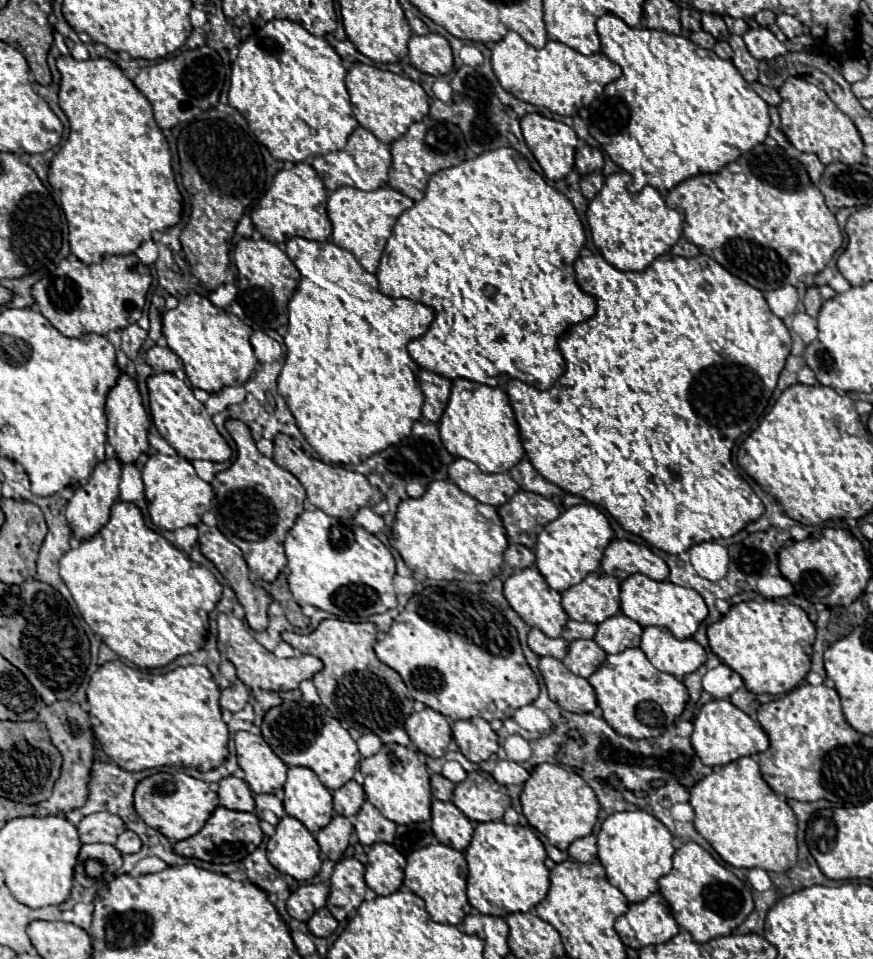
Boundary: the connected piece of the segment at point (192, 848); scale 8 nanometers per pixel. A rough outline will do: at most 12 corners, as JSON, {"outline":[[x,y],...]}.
{"outline":[[216,807],[174,853],[208,863],[242,861],[262,843],[254,813]]}

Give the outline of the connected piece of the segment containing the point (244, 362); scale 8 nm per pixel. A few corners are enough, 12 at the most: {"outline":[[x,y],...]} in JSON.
{"outline":[[190,291],[162,333],[196,389],[244,385],[252,329]]}

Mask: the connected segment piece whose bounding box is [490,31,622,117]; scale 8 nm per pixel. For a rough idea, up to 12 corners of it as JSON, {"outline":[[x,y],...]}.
{"outline":[[516,31],[490,61],[508,93],[562,117],[588,107],[622,69]]}

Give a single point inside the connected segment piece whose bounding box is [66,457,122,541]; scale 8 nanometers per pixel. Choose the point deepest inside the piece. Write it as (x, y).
(88, 511)

